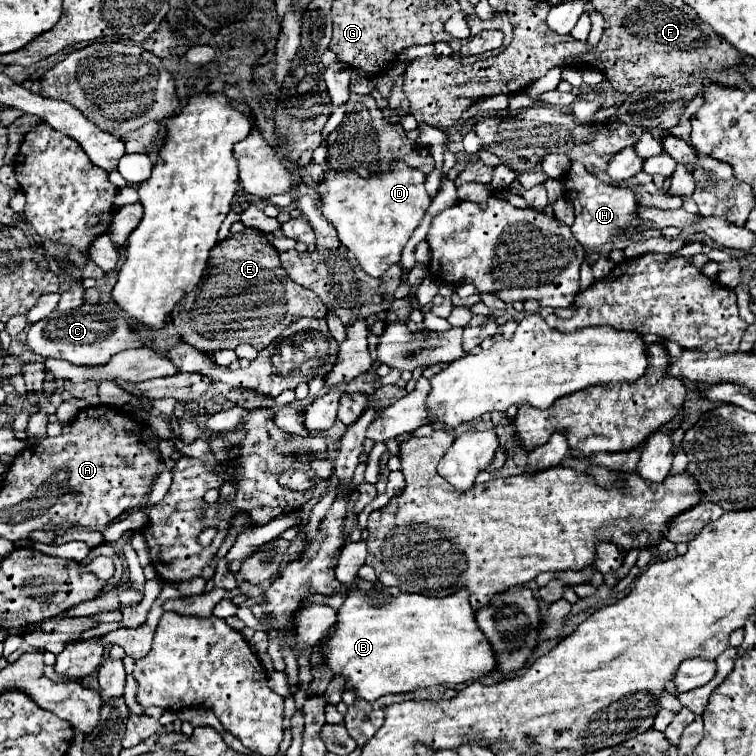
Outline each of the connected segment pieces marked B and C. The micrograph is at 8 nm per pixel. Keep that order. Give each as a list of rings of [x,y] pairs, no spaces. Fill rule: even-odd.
[[[356,577],[354,587],[348,589],[342,607],[338,609],[332,633],[322,639],[320,655],[332,675],[346,681],[346,691],[352,689],[356,697],[366,701],[376,701],[388,693],[406,693],[420,687],[458,685],[470,679],[480,679],[494,671],[496,665],[488,639],[476,625],[474,609],[468,603],[466,591],[458,591],[448,597],[424,597],[402,593],[398,587],[388,587],[380,581],[370,583],[362,577]]]
[[[84,303],[72,311],[52,311],[46,319],[32,323],[26,331],[26,347],[40,357],[66,359],[76,365],[102,365],[114,353],[128,347],[142,347],[128,319],[112,303]]]

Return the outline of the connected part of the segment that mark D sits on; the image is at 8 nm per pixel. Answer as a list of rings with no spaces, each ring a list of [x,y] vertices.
[[[398,163],[396,167],[392,167],[390,173],[386,175],[374,175],[374,177],[360,177],[358,173],[330,173],[324,179],[324,185],[320,187],[320,209],[324,213],[324,217],[336,227],[338,231],[338,239],[350,247],[350,251],[354,251],[358,263],[362,265],[362,269],[372,275],[372,277],[380,277],[384,275],[384,271],[400,261],[402,249],[408,243],[412,231],[420,225],[428,205],[430,205],[430,197],[424,189],[424,179],[426,175],[422,175],[420,171],[414,171],[412,167]]]

